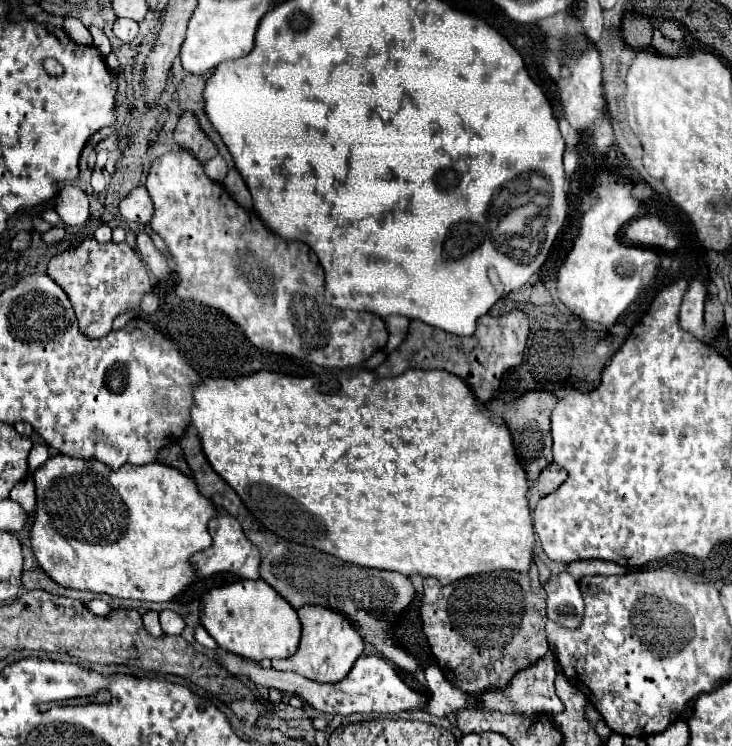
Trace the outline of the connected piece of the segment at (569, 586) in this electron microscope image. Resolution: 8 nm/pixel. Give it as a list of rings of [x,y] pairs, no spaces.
[[[558,573],[546,581],[544,589],[548,593],[548,619],[566,629],[578,629],[584,619],[584,599],[576,579],[568,573]]]

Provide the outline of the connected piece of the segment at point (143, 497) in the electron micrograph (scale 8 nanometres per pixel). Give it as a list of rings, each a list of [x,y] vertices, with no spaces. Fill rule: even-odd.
[[[56,455],[34,471],[34,485],[38,505],[30,531],[32,551],[46,575],[62,587],[106,593],[120,599],[166,603],[178,597],[196,579],[196,569],[190,565],[190,557],[212,545],[208,521],[218,515],[214,503],[198,491],[192,477],[158,461],[140,467],[128,463],[110,471],[96,459]],[[108,511],[128,513],[128,523],[122,531],[118,531],[118,513],[108,515]]]

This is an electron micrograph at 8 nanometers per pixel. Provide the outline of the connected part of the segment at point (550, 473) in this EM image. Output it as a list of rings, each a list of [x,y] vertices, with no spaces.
[[[550,463],[550,465],[540,473],[538,483],[536,483],[536,485],[538,485],[540,495],[544,497],[546,493],[556,491],[556,489],[560,487],[560,483],[564,483],[564,479],[566,479],[566,471],[564,471],[560,465]]]

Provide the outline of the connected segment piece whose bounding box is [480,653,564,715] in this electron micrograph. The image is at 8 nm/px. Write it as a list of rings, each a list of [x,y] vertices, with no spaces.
[[[548,653],[540,663],[520,671],[512,681],[510,685],[504,689],[504,693],[496,691],[494,693],[484,693],[482,695],[482,705],[486,709],[494,709],[494,711],[502,711],[502,713],[526,713],[526,715],[536,715],[536,713],[562,713],[564,711],[564,705],[562,701],[558,699],[558,695],[554,693],[554,677],[556,677],[556,671],[554,671],[554,661],[552,661],[552,655]]]

